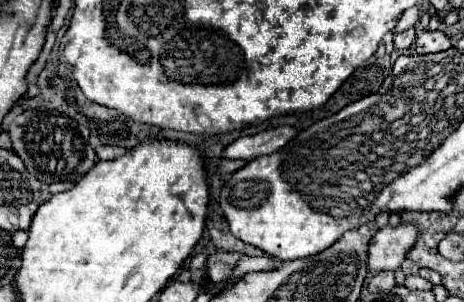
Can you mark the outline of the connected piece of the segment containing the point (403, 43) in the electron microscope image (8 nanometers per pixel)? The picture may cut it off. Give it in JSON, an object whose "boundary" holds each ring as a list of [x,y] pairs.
{"boundary":[[[408,28],[400,34],[394,34],[394,46],[398,50],[408,50],[414,44],[414,40],[416,40],[416,30],[414,28]]]}

